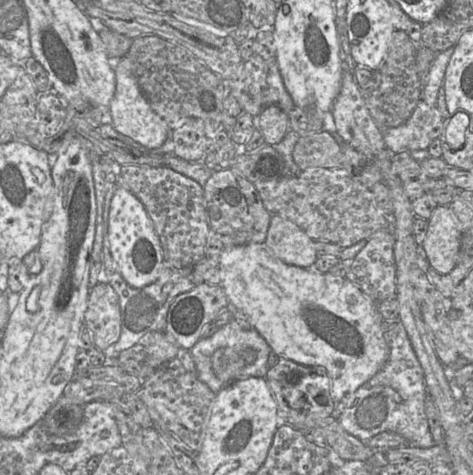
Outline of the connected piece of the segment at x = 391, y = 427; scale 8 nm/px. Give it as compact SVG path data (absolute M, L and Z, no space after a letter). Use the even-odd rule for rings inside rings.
M398 323L398 332L389 345L389 356L383 368L357 390L335 406L333 416L349 434L367 442L375 435L390 431L404 437L410 446L435 446L425 413L427 389L423 369L416 357L406 329Z

